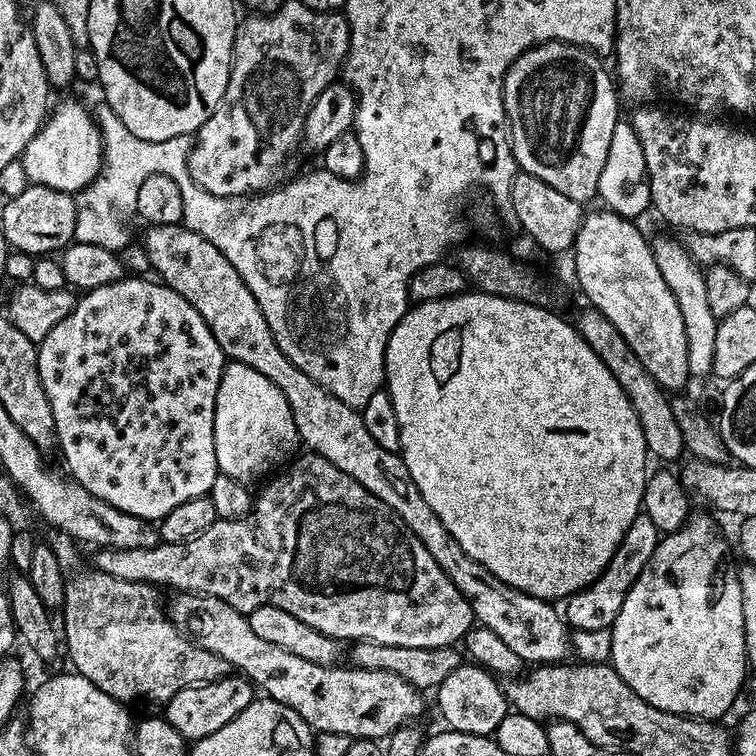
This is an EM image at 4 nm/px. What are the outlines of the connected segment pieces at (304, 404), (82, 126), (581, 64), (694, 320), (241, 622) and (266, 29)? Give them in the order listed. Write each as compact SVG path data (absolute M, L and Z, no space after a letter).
M183 224L150 226L148 233L142 237L142 243L148 250L151 269L158 272L157 277L173 288L210 326L218 346L224 351L229 361L244 363L265 375L270 382L278 386L285 395L293 412L294 426L297 428L299 443L308 447L309 453L326 458L326 462L334 462L342 474L350 474L354 482L358 482L374 498L386 502L406 526L430 550L430 558L438 562L442 574L458 586L462 598L470 602L475 623L486 630L494 630L514 654L518 654L521 662L539 666L541 664L558 664L567 661L570 656L570 629L555 603L534 598L490 574L486 566L482 566L442 526L442 518L430 510L426 498L418 490L414 478L410 478L410 470L406 470L406 462L400 452L382 450L370 438L370 430L366 430L363 415L352 408L342 398L330 394L310 374L298 370L286 354L278 346L254 294L242 282L238 270L230 266L226 254L218 250L207 240Z
M64 100L49 111L44 125L30 138L22 157L25 174L33 184L79 194L92 183L104 163L104 137L93 113L76 100Z
M548 40L545 44L527 48L504 76L504 114L508 117L512 153L519 171L542 178L542 182L554 186L554 190L582 205L597 199L598 178L602 178L606 154L610 154L610 137L622 116L613 73L604 69L604 63L601 57L586 48L561 40Z
M660 236L651 241L654 262L658 262L658 270L662 270L662 278L666 278L666 286L670 286L670 294L674 294L674 302L678 302L678 310L682 314L682 326L686 326L686 366L689 377L712 376L714 362L714 338L718 338L718 318L714 310L710 310L710 301L706 295L705 269L696 263L679 239L671 240L668 236Z
M176 592L173 597L173 600L167 601L166 604L172 625L187 634L192 643L210 650L210 654L218 654L218 658L243 673L259 691L260 688L264 691L261 693L265 697L282 702L282 706L290 706L294 714L298 714L308 723L313 733L329 732L358 740L380 742L400 728L416 722L424 712L425 693L410 682L398 678L398 674L390 670L362 670L351 666L340 668L341 666L306 662L306 658L298 658L298 654L290 654L290 650L282 650L282 646L274 646L274 642L266 642L260 635L254 634L247 615L222 602L222 598L202 596L195 592Z
M284 2L281 3L279 8L269 11L267 14L248 14L245 20L243 17L239 21L236 30L236 40L232 43L232 72L228 75L226 94L222 98L220 105L214 110L212 117L200 127L199 132L195 133L194 143L188 155L188 169L194 178L194 182L198 182L198 186L202 186L202 190L206 190L210 194L227 196L229 198L244 198L249 194L264 194L269 190L275 189L289 175L289 173L287 174L288 155L296 147L298 149L301 147L304 123L306 122L306 114L310 110L310 106L316 101L318 94L322 94L324 87L333 83L341 75L344 60L348 56L349 42L350 26L348 25L348 18L340 10L323 12L322 10L314 10L302 2L296 2L296 4Z

